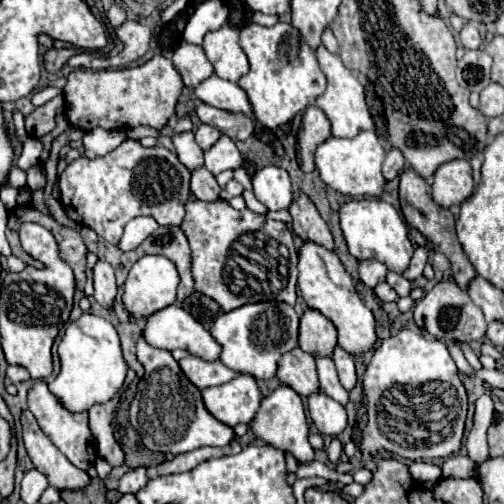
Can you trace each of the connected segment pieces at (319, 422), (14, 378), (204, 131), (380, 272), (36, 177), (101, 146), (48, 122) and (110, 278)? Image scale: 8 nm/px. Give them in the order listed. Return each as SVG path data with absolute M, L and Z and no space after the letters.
M322 391L312 393L308 397L308 411L318 427L320 433L324 435L340 435L346 427L346 411L338 401L332 401L332 397L324 395Z
M8 365L6 375L10 377L12 383L20 383L20 381L28 381L30 379L30 373L24 367L20 367L20 365Z
M200 125L198 129L196 129L196 143L204 149L204 151L208 151L218 139L220 139L220 131L216 129L216 127L210 127L210 125Z
M366 259L366 261L360 263L358 273L360 273L362 283L364 283L366 287L372 287L372 289L374 289L378 283L382 283L382 281L386 279L388 269L386 269L384 263L380 263L380 261L376 261L376 259Z
M36 163L34 167L28 169L28 181L26 181L28 189L32 191L38 191L38 189L44 189L46 185L46 175L44 175L44 169L40 163Z
M96 127L90 133L86 133L84 139L82 139L82 143L84 143L84 155L88 159L104 157L112 149L116 149L124 139L126 139L124 131L106 131L102 127Z
M54 97L46 105L36 107L28 117L26 117L26 133L30 137L44 137L54 129L54 117L64 111L64 97Z
M96 261L94 265L94 297L102 307L112 307L116 297L116 279L114 269L106 261Z

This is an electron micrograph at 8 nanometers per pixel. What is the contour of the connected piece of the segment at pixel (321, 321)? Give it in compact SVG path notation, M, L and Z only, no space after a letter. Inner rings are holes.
M306 309L300 317L298 345L312 355L330 357L336 347L336 327L320 311Z

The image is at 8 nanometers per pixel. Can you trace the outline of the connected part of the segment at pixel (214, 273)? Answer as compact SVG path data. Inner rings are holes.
M190 199L180 229L188 237L192 249L194 289L212 297L222 311L260 301L296 303L298 251L290 229L282 221L272 221L250 209L236 211L222 199Z

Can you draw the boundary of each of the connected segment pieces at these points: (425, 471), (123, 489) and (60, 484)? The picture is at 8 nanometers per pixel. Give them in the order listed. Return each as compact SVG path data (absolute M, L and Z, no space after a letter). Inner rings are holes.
M412 461L412 463L408 463L408 471L412 473L412 481L416 481L416 485L420 485L424 481L438 481L440 479L440 467L432 465L432 463Z
M138 467L138 469L130 469L128 473L124 473L120 477L120 493L136 493L138 489L142 489L146 485L148 477L146 477L146 469Z
M24 409L22 411L22 437L32 459L34 467L48 477L48 483L56 489L84 489L90 483L86 471L74 467L58 449L56 445L42 433L34 415Z

